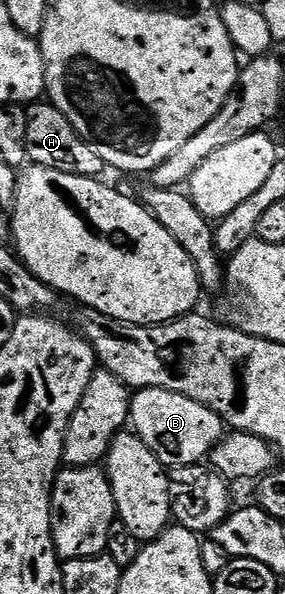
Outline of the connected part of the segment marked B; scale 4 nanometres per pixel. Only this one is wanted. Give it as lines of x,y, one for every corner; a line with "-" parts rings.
144,387
133,392
130,423
133,434
142,438
144,445
156,453
167,469
201,464
224,438
223,421
211,407
159,387

